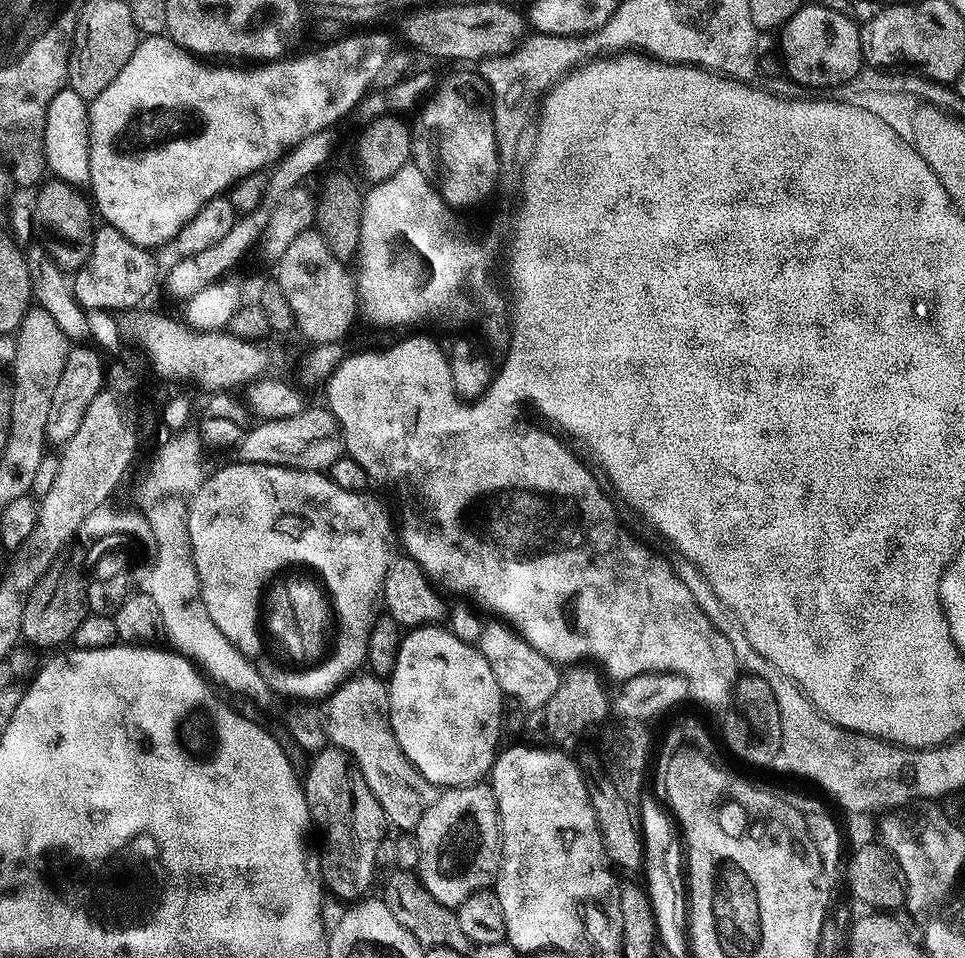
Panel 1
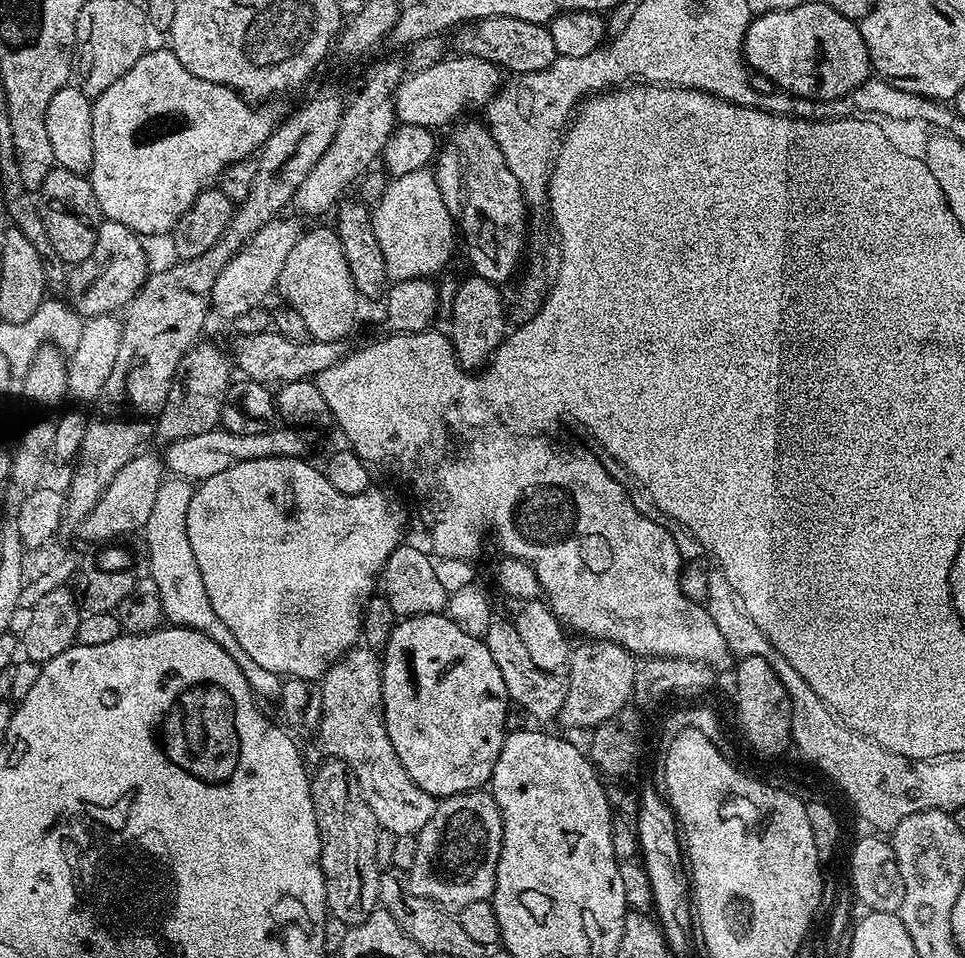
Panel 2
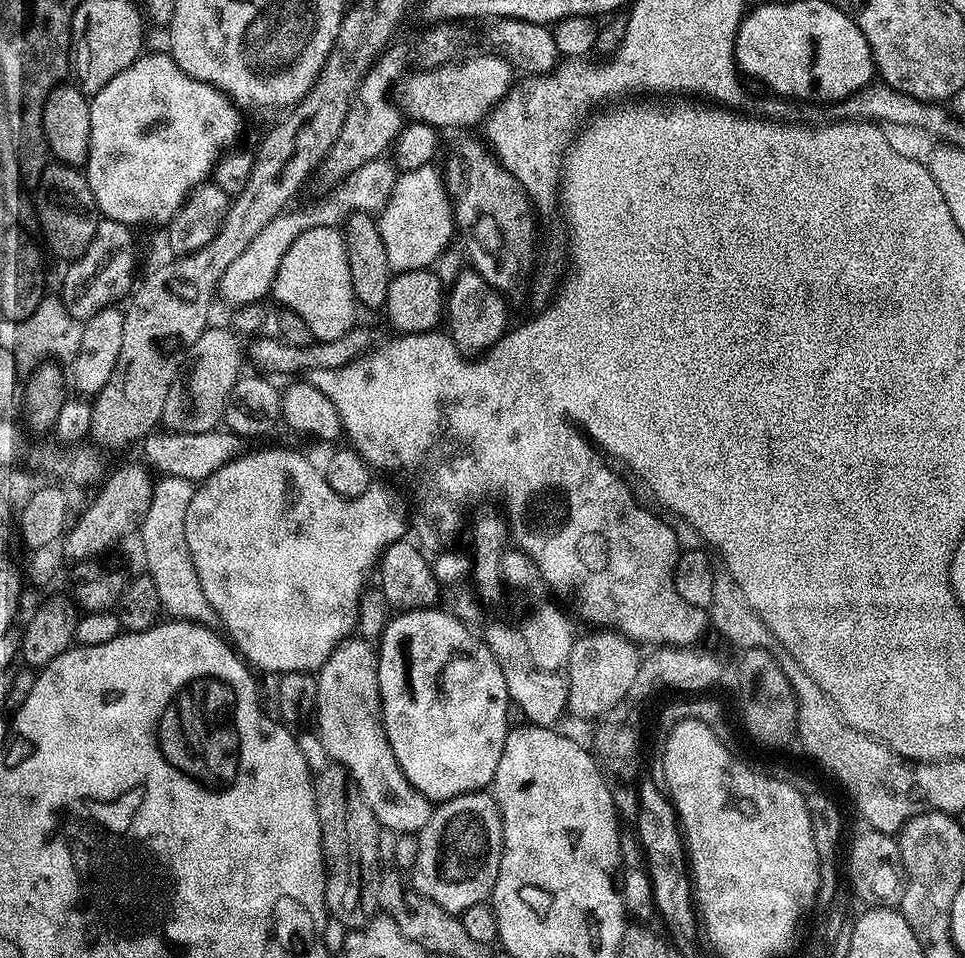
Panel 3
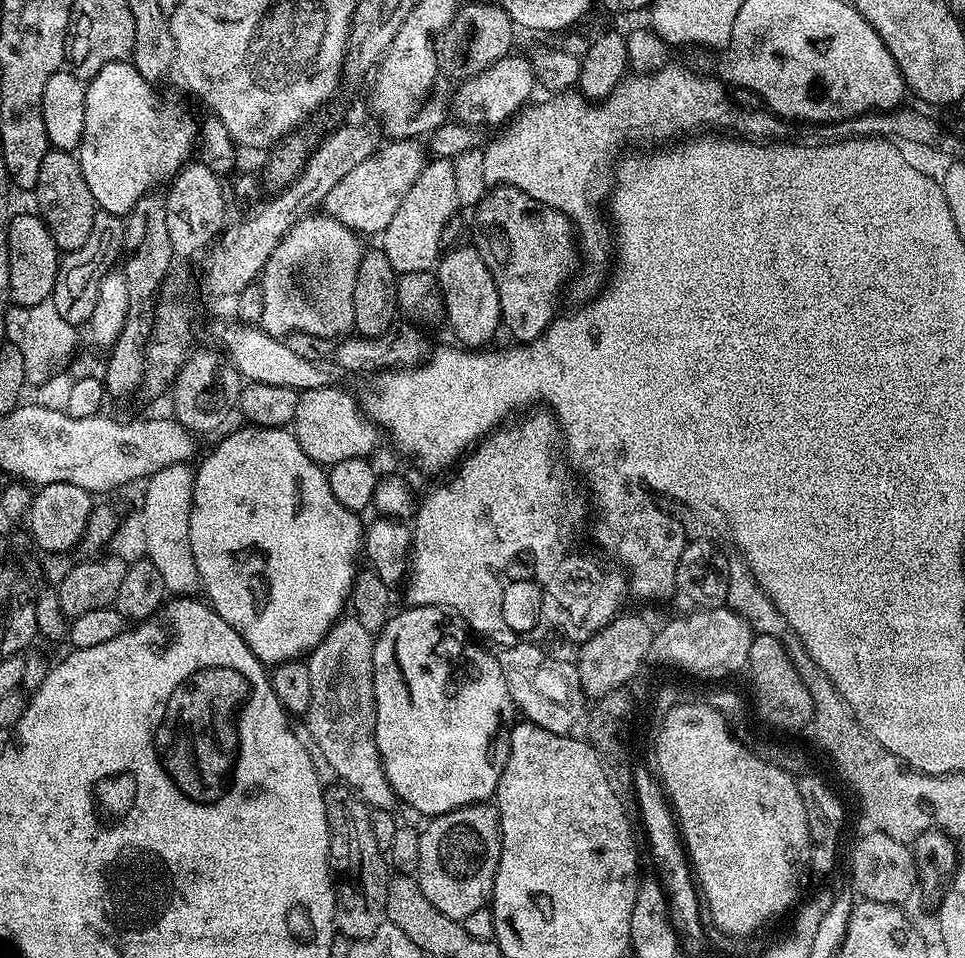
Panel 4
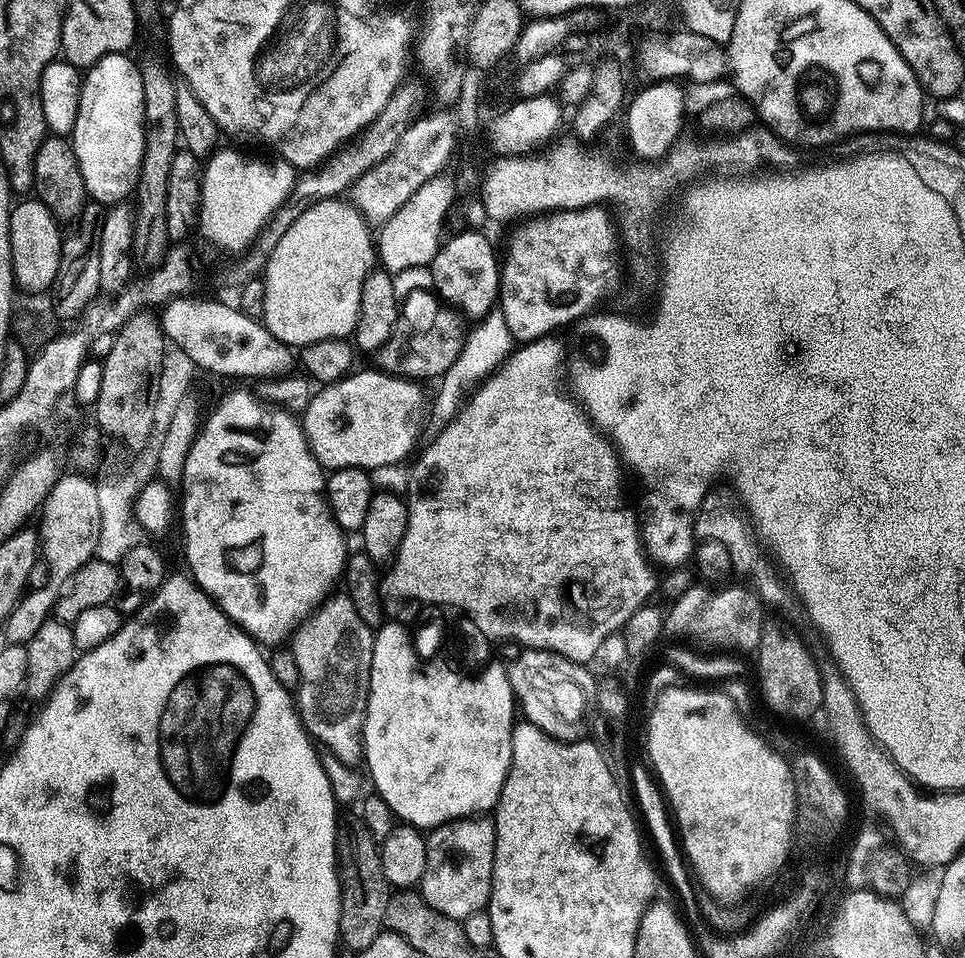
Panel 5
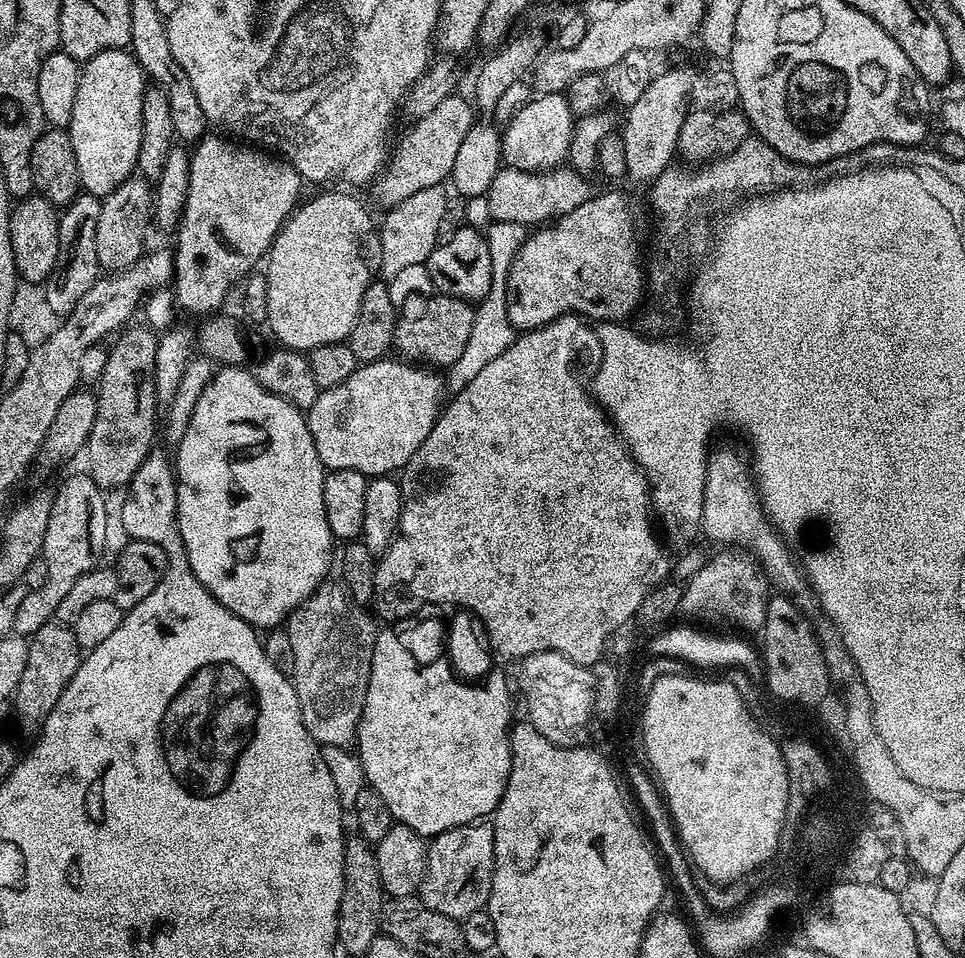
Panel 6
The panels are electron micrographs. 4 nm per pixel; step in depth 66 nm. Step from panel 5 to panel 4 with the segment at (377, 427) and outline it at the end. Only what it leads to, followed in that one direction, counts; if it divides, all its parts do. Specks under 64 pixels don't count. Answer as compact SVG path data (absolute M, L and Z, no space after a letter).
M325 386L306 389L300 392L298 410L294 410L294 418L290 431L306 450L306 454L321 466L331 466L342 462L342 458L368 458L376 448L376 432L378 428L369 420L359 399L356 400L344 388Z

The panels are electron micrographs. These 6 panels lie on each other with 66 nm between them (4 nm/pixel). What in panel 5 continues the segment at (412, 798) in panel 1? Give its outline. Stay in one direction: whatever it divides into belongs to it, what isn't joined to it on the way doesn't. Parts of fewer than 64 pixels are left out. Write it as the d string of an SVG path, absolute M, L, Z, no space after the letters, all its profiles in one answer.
M347 594L336 595L329 595L291 637L290 651L300 670L300 686L294 700L300 720L313 741L324 743L342 762L356 766L364 759L364 714L368 711L374 632L358 618L358 610L354 610L354 602L350 602Z

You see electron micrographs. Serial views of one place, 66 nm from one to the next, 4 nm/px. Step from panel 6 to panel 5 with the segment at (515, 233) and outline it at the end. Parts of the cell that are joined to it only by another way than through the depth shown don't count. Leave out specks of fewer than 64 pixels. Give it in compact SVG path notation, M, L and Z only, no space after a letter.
M498 310L489 312L483 320L477 321L472 328L467 331L464 337L463 348L459 352L458 358L454 360L454 365L450 366L448 371L444 372L439 379L440 390L434 398L426 428L422 430L425 441L432 440L452 421L460 410L467 392L495 372L513 351L512 335L506 326L505 319L502 318L502 314Z

